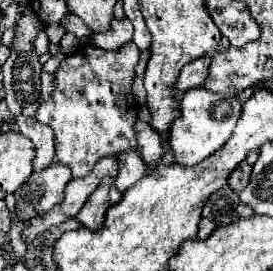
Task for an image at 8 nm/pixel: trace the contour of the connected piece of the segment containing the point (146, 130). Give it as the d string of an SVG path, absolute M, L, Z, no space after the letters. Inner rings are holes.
M137 120L135 134L137 134L137 152L139 152L139 156L143 158L143 162L149 168L153 168L155 164L161 162L163 152L165 152L161 136L151 128L151 124L147 124L143 120Z

